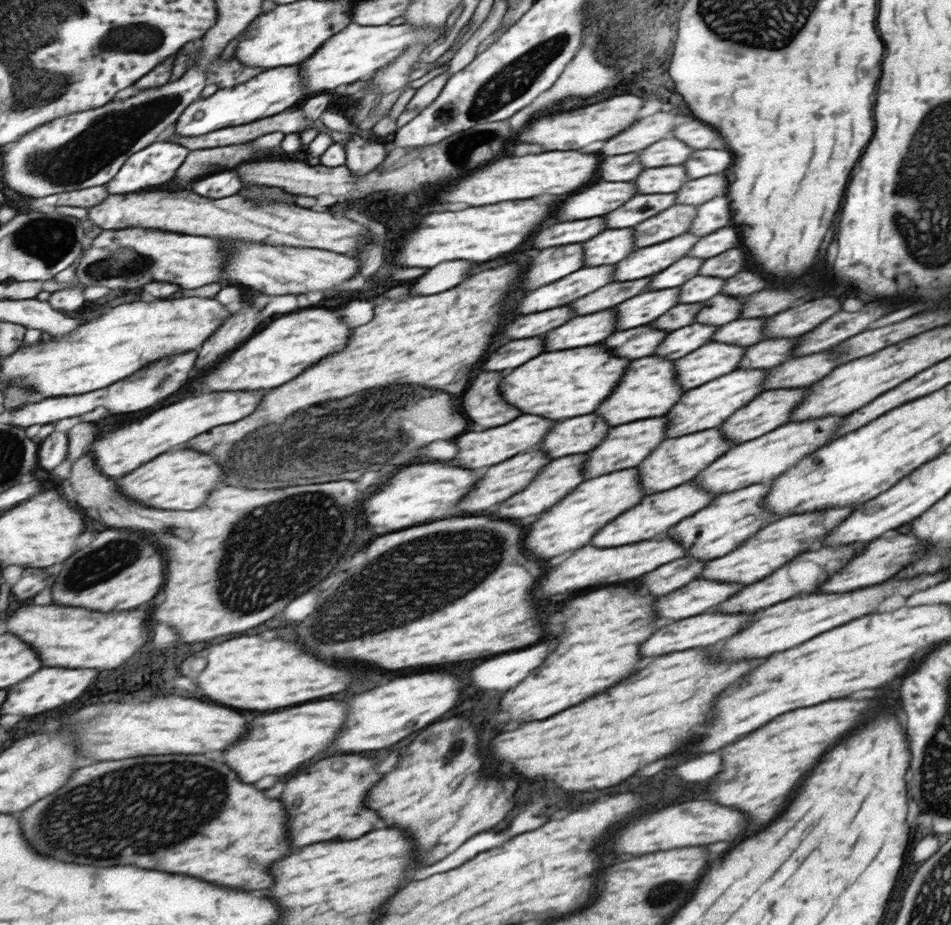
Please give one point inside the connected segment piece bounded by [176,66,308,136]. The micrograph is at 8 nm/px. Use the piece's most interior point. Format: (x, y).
(268, 95)

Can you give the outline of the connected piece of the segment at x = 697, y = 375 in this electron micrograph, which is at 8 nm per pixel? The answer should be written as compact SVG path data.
M704 344L702 348L690 352L688 356L676 360L676 368L680 368L680 384L684 388L694 388L714 380L726 372L732 372L740 362L744 348L728 346L728 344Z

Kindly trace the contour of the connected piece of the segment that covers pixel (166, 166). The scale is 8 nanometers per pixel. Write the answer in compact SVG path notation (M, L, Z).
M156 142L144 152L137 152L122 168L120 176L108 184L110 194L136 192L142 188L166 184L176 178L180 166L188 160L190 150L182 144Z

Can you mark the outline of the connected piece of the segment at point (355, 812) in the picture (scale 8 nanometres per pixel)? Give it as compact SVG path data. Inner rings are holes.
M352 754L334 756L318 764L310 766L302 776L296 774L286 784L282 800L292 812L292 842L296 846L310 846L330 840L356 840L370 832L378 816L362 808L362 798L380 780L380 774L374 772L374 762ZM312 802L316 802L316 806L312 806Z

